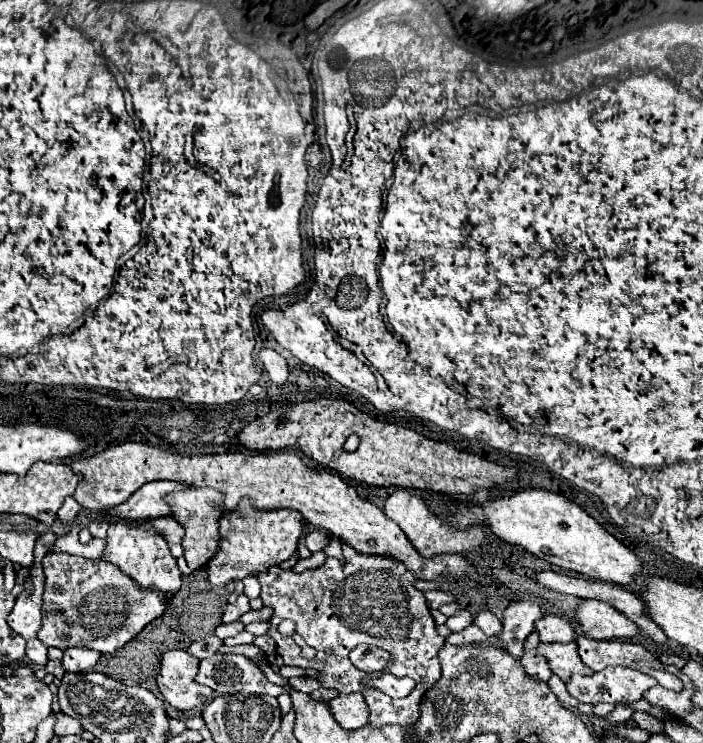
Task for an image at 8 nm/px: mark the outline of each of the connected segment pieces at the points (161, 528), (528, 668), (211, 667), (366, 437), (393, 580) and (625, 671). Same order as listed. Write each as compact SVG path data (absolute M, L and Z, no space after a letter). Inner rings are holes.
M164 516L164 518L154 518L154 520L146 520L140 524L142 530L156 530L164 536L164 540L168 542L168 548L172 552L174 558L180 558L184 552L182 552L182 546L180 546L180 540L184 536L184 530L182 526L170 518L170 516Z
M532 632L524 642L524 658L520 662L524 666L524 672L530 678L536 678L538 682L544 684L544 682L550 680L552 672L548 668L548 662L542 656L538 656L536 648L538 648L538 632Z
M212 654L200 660L200 672L196 676L198 684L212 688L216 694L268 694L280 696L292 692L292 686L274 686L268 678L246 658L236 654Z
M316 398L312 402L300 402L270 412L242 428L238 442L252 452L284 450L296 446L304 456L312 458L320 466L372 486L392 484L400 488L470 496L478 488L492 488L494 484L504 484L506 480L516 478L516 470L512 468L502 468L480 456L460 452L446 442L434 442L410 428L374 420L350 402L336 398ZM350 434L360 436L360 446L354 454L348 454L342 448Z
M342 544L342 556L344 560L326 558L320 568L304 570L300 574L282 570L280 566L272 566L266 574L258 574L262 604L274 610L268 620L268 636L276 642L276 652L282 656L284 666L298 666L304 670L312 668L320 672L318 682L322 688L334 688L342 694L360 692L368 704L370 726L416 724L424 692L428 692L440 678L438 652L444 646L444 638L436 632L424 594L414 588L416 578L404 568L404 564L394 562L388 556L362 556L346 544ZM282 620L296 622L296 632L316 650L314 658L304 658L300 646L278 632ZM358 644L372 644L390 652L392 664L372 674L358 670L348 660L350 650ZM382 674L394 674L398 678L410 676L416 680L416 688L402 700L390 698L376 688L362 688L364 678L378 678Z
M614 666L614 668L606 668L602 672L596 672L592 676L578 676L574 674L566 688L568 688L568 694L574 696L578 702L582 704L598 704L598 702L612 702L612 704L618 704L618 702L634 702L634 700L640 700L642 694L650 688L650 686L656 686L658 682L652 678L652 676L646 676L638 670L630 670L630 668L622 668L622 666Z

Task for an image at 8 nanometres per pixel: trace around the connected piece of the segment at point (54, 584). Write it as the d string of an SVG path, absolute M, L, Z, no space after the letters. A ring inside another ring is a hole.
M46 554L44 574L46 594L42 596L42 628L38 630L38 640L48 648L56 646L64 650L84 646L100 654L112 654L168 606L168 598L160 598L160 592L144 596L144 590L138 590L138 586L110 562L86 560L72 554Z

